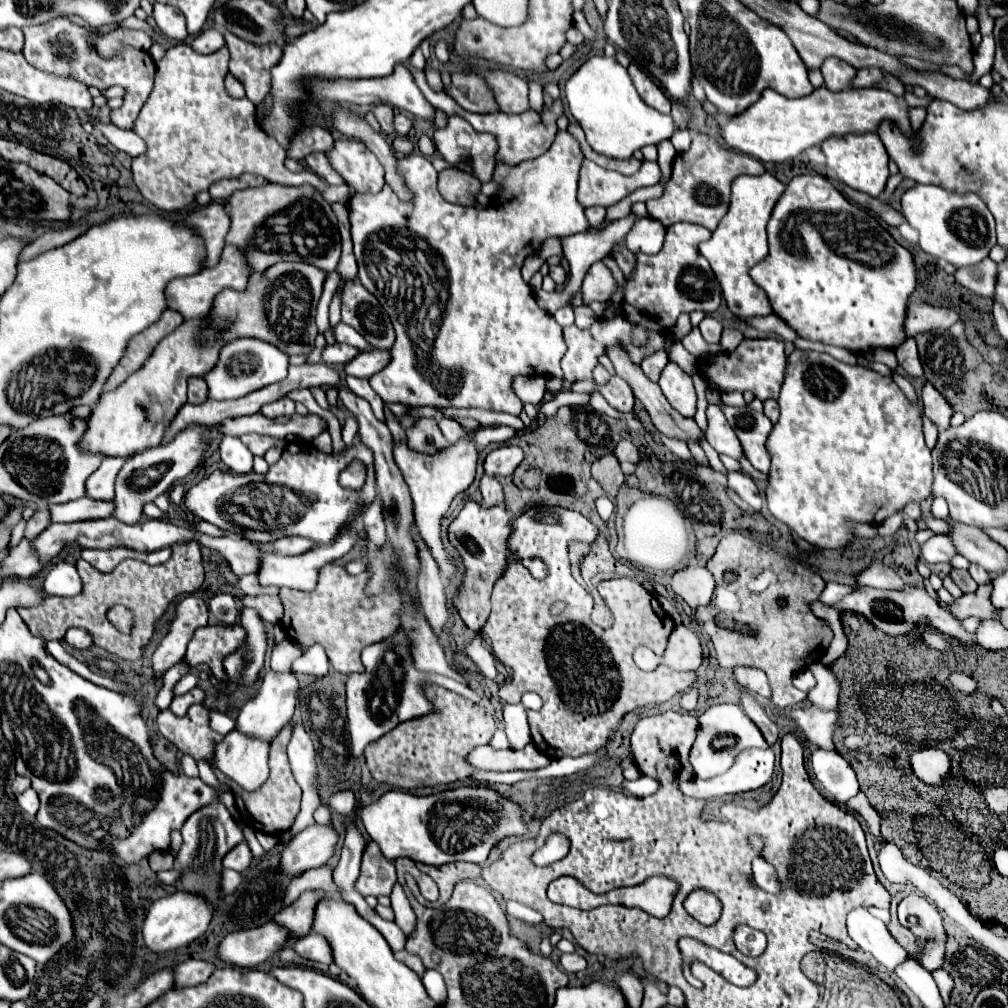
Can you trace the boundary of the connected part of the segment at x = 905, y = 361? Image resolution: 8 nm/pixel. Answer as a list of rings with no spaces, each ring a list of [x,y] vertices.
[[[914,338],[904,340],[904,344],[900,344],[894,352],[896,352],[896,358],[898,358],[900,368],[906,374],[910,374],[910,376],[922,376],[924,374],[922,364],[920,364],[920,358],[918,358],[918,350],[916,350]]]

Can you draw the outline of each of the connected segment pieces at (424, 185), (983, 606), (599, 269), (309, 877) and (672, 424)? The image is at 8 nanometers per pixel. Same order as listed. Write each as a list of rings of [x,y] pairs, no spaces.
[[[560,130],[552,148],[540,158],[516,166],[496,162],[492,182],[500,186],[500,192],[490,202],[490,208],[476,210],[446,202],[436,188],[438,172],[430,160],[410,154],[398,158],[398,170],[408,188],[412,188],[412,202],[400,202],[390,186],[384,186],[376,196],[354,194],[350,198],[348,210],[358,278],[384,306],[396,330],[396,342],[390,348],[392,362],[370,378],[372,388],[384,402],[400,402],[406,406],[484,408],[520,416],[522,402],[512,390],[516,376],[564,376],[560,370],[560,360],[566,352],[562,328],[536,304],[536,296],[522,280],[520,268],[530,254],[540,250],[544,240],[588,230],[590,224],[584,208],[576,200],[578,172],[583,160],[579,142],[568,130]]]
[[[980,586],[976,592],[972,594],[964,594],[962,598],[958,598],[952,604],[946,604],[946,608],[960,620],[968,618],[968,616],[980,616],[980,618],[992,618],[994,616],[994,606],[990,602],[990,592],[992,586]]]
[[[602,262],[592,264],[592,268],[588,270],[588,274],[584,276],[584,282],[582,282],[584,304],[588,304],[592,300],[608,302],[612,298],[612,294],[616,292],[616,286],[618,284],[616,284],[612,272]]]
[[[322,866],[322,868],[314,868],[314,870],[308,870],[304,874],[300,874],[298,878],[294,878],[286,890],[286,900],[284,900],[284,906],[292,904],[300,892],[306,892],[306,890],[324,890],[326,894],[330,896],[338,896],[338,888],[334,884],[334,878],[332,878],[332,868],[330,866]]]
[[[608,346],[608,348],[606,348],[606,356],[612,360],[616,374],[630,384],[630,388],[634,390],[634,396],[646,406],[646,410],[648,410],[648,414],[650,414],[654,426],[660,428],[660,432],[664,432],[666,436],[672,436],[672,438],[680,438],[680,440],[700,440],[700,438],[704,436],[704,432],[698,428],[698,424],[696,424],[692,418],[680,416],[680,414],[668,404],[668,400],[664,398],[664,394],[662,394],[662,390],[660,390],[660,386],[654,384],[654,382],[650,382],[648,376],[644,376],[642,368],[636,366],[636,364],[630,360],[630,356],[628,356],[620,346]]]

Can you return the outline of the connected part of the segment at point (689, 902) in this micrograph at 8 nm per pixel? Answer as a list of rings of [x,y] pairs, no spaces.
[[[696,890],[686,898],[683,904],[686,912],[702,924],[714,924],[721,914],[722,905],[716,896],[704,890]]]

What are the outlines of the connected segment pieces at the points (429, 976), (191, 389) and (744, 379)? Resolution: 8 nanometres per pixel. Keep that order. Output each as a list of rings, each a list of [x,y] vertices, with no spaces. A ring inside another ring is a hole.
[[[426,970],[424,976],[422,976],[422,982],[424,982],[424,988],[426,992],[438,1002],[438,1004],[444,1004],[447,998],[447,989],[444,986],[444,978],[440,972],[436,970]],[[436,994],[436,996],[434,996]]]
[[[190,378],[188,380],[188,402],[202,404],[204,400],[208,400],[208,386],[204,378]]]
[[[756,338],[756,340],[742,340],[742,344],[734,352],[722,352],[718,356],[704,358],[700,366],[700,374],[706,378],[712,390],[730,392],[730,390],[750,390],[762,402],[768,398],[778,398],[780,386],[784,380],[786,368],[786,354],[784,342],[778,338]]]

